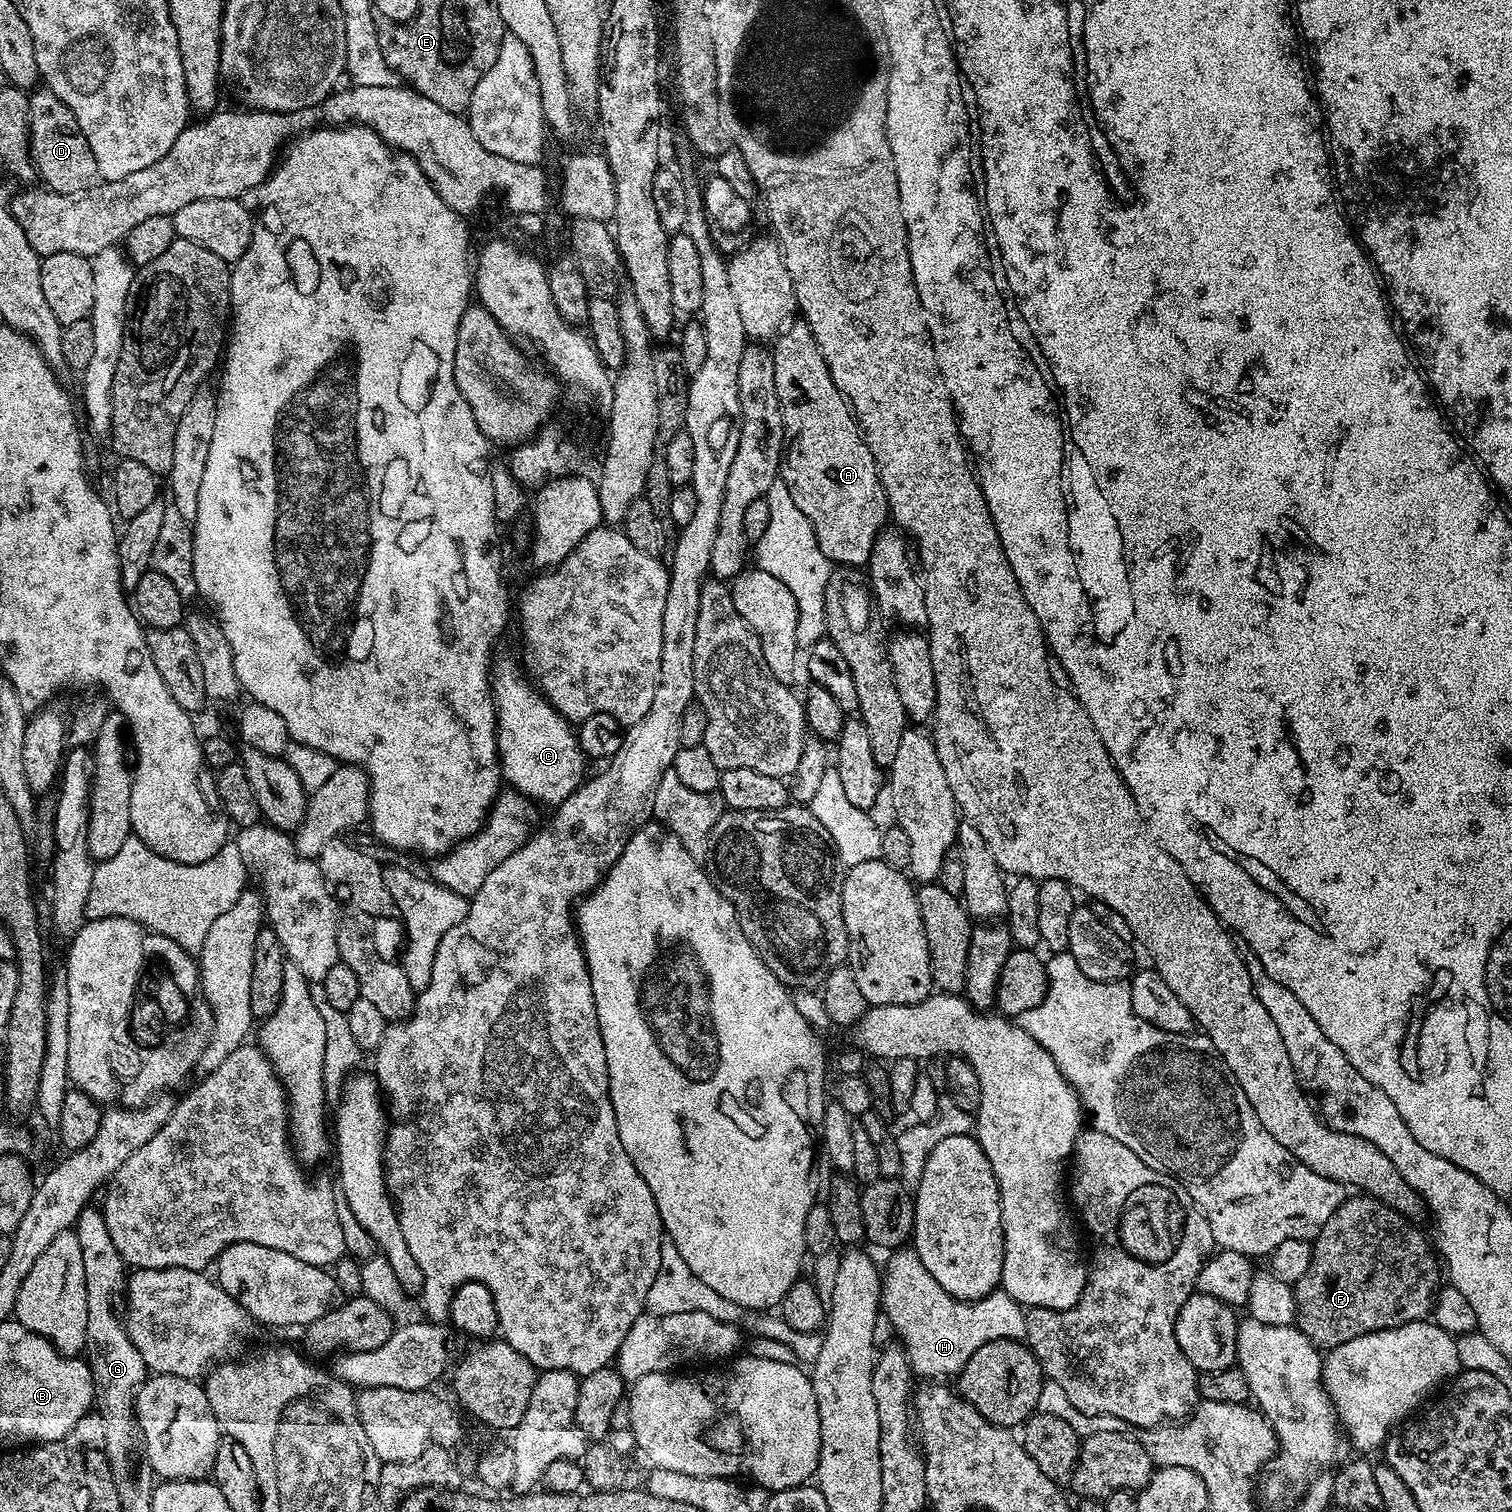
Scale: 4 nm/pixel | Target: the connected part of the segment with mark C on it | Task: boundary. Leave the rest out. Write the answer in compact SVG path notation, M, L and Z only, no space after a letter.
M499 661L492 681L492 699L497 706L496 741L505 781L533 802L564 800L586 779L586 757L573 725L559 716L534 687L533 681L510 661Z

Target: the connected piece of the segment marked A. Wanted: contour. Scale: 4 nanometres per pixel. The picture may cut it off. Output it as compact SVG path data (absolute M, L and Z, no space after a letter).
M789 323L775 337L770 351L774 362L774 390L778 394L786 441L782 479L788 484L790 497L811 522L822 554L833 565L867 565L876 535L885 527L890 516L888 495L884 493L874 454L864 440L864 433L860 431L848 401L838 390L834 378L830 378L826 358L822 358L822 350L818 350L818 342L814 342L814 334L808 324Z

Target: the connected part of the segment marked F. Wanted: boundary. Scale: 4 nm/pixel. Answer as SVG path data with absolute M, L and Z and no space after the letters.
M1352 1194L1330 1214L1330 1222L1312 1241L1310 1270L1298 1278L1296 1294L1296 1322L1310 1342L1321 1350L1331 1350L1358 1338L1362 1334L1383 1328L1397 1328L1406 1322L1429 1319L1433 1303L1442 1281L1442 1264L1433 1245L1415 1228L1413 1221L1375 1196Z

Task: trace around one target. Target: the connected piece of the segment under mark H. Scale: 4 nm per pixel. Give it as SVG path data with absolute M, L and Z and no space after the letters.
M908 1246L893 1251L888 1269L882 1272L882 1312L897 1332L913 1373L924 1378L948 1378L970 1362L974 1350L995 1340L1023 1341L1026 1334L1025 1309L1010 1294L997 1290L980 1300L956 1300L922 1266L922 1258Z

